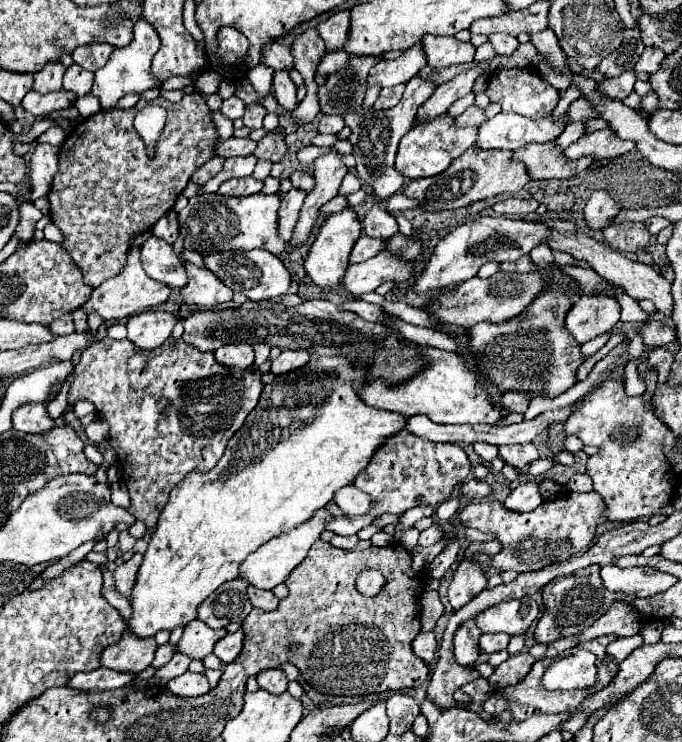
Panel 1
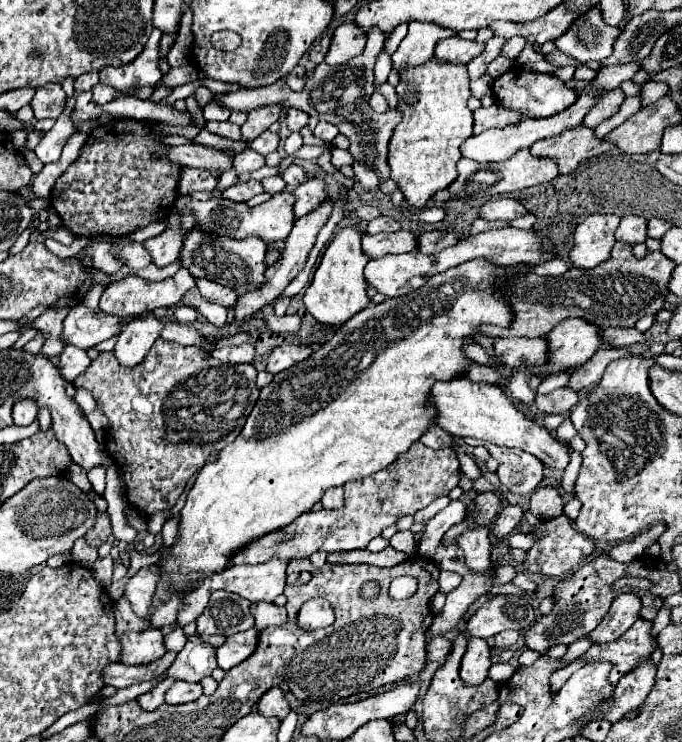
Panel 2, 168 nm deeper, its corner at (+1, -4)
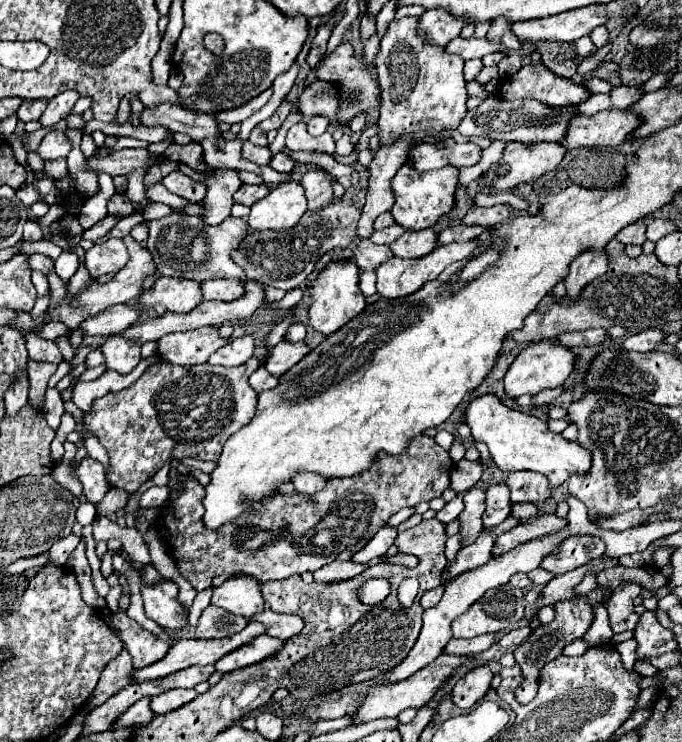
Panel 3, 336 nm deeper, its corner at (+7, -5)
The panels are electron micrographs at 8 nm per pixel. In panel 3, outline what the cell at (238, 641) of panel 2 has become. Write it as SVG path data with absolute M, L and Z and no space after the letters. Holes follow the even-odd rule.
M259 635L253 643L239 647L237 651L233 651L231 655L221 657L215 663L215 669L221 673L229 673L241 667L249 667L251 663L261 663L273 655L277 655L277 651L281 651L283 641L281 639L273 639L271 635Z

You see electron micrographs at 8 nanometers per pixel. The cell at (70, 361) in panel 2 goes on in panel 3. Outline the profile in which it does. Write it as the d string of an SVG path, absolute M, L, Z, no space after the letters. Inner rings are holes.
M47 389L45 394L45 419L48 425L56 430L61 423L61 415L64 413L64 401L57 389Z

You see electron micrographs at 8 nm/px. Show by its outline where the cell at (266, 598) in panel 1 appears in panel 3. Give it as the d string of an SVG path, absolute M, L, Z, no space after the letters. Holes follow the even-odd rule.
M265 609L263 613L255 615L253 621L265 623L267 633L271 637L277 637L277 639L283 639L283 641L291 639L293 635L299 635L303 625L305 625L299 615L283 615L283 613L275 613L271 609Z

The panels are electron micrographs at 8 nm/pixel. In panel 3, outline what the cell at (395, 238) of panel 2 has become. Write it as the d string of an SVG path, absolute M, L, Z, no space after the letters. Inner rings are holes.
M431 229L425 231L405 231L397 241L391 243L391 251L397 257L405 259L421 259L429 255L433 249L437 249L437 233Z

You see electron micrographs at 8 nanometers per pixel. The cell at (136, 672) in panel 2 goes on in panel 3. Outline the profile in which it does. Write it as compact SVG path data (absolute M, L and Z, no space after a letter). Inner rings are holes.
M249 621L247 627L231 637L223 639L193 639L193 641L177 641L169 653L159 661L153 663L145 669L135 669L133 671L133 681L151 681L151 679L161 679L169 673L193 667L193 665L209 665L219 661L223 655L235 651L237 647L243 647L245 643L251 643L257 635L267 633L263 623Z

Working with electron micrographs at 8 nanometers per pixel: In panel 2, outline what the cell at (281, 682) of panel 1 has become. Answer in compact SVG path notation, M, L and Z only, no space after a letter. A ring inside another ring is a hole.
M273 686L271 690L267 690L267 694L259 698L257 706L263 716L277 716L279 720L283 720L289 714L289 702L285 698L285 692L279 686Z

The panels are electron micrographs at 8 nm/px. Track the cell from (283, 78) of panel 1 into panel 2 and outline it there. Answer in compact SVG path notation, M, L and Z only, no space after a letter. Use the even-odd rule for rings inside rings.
M293 106L285 108L285 114L287 114L285 122L287 122L287 126L289 126L291 132L299 132L301 126L305 126L309 122L309 116L303 114L303 110L295 110Z

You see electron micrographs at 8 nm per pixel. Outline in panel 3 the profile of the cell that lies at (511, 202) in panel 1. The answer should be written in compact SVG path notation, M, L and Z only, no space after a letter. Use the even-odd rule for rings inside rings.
M495 205L495 207L473 207L465 217L465 225L501 225L509 219L509 207L507 205Z

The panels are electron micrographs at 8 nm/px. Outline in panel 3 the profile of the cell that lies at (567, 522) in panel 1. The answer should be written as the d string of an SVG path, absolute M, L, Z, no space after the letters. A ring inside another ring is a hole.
M575 535L565 539L555 553L545 557L541 567L555 575L563 575L567 571L587 565L593 559L599 559L603 553L605 553L605 543L599 537Z

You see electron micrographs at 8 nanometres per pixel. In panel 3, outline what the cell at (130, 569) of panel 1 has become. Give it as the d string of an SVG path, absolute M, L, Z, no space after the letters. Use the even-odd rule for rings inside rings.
M163 581L153 587L141 587L145 613L163 629L181 629L187 625L187 609L177 601L179 587Z

